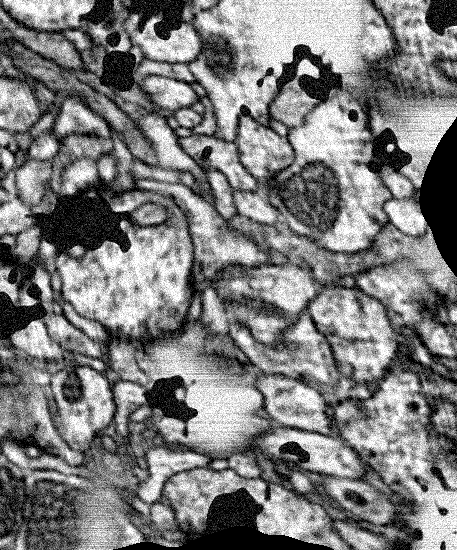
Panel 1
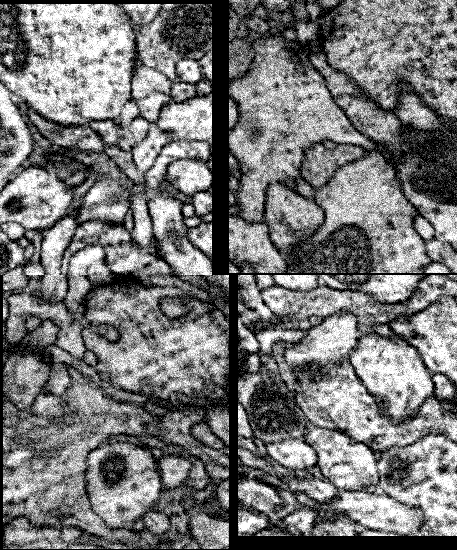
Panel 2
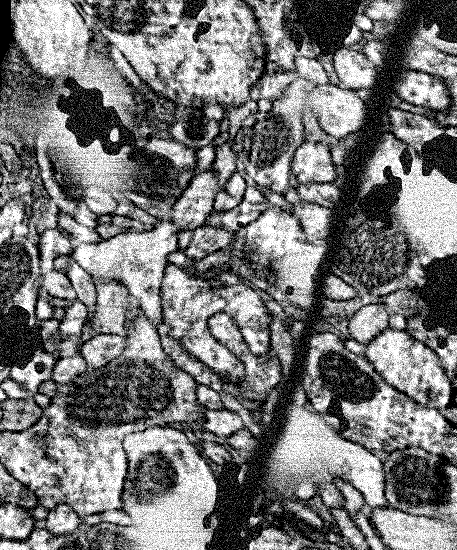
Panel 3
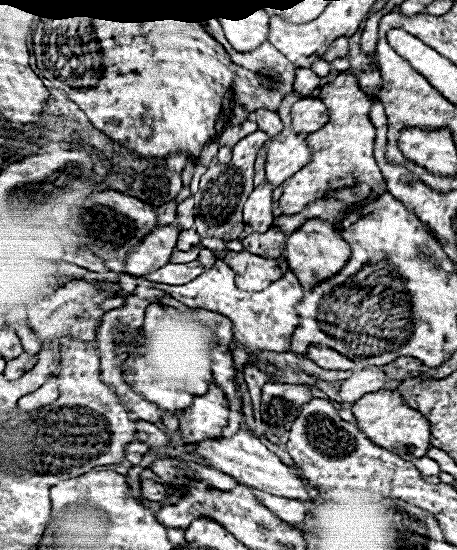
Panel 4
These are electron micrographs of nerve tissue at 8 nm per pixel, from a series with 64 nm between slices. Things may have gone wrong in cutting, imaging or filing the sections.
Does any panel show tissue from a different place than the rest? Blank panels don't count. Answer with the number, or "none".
none

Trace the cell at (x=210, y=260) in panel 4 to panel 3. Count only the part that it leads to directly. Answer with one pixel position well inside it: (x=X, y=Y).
(x=253, y=196)

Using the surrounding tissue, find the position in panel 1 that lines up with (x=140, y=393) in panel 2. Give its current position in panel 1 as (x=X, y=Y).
(x=97, y=318)

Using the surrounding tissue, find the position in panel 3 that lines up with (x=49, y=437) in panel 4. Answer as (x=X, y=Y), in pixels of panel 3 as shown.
(x=116, y=390)

